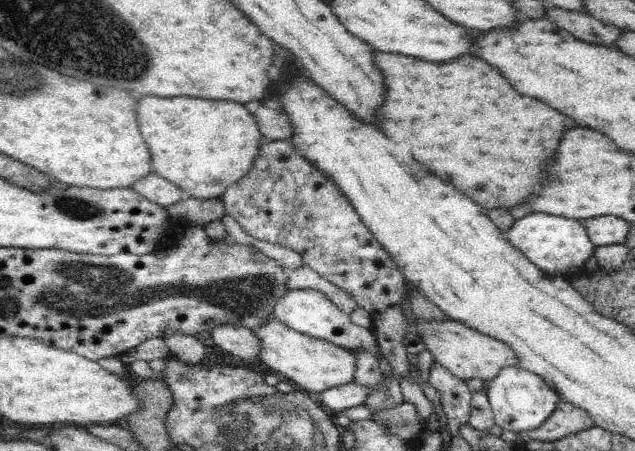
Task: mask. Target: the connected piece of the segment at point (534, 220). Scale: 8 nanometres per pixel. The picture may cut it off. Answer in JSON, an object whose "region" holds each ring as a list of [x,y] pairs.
{"region":[[[534,212],[515,219],[511,228],[503,232],[503,237],[551,277],[565,276],[571,271],[583,269],[585,261],[594,256],[597,247],[588,237],[582,220],[567,219],[544,212]]]}

